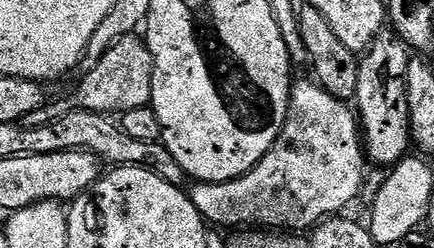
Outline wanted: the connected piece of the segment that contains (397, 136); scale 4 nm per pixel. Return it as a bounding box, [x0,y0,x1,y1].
[353,28,411,168]

